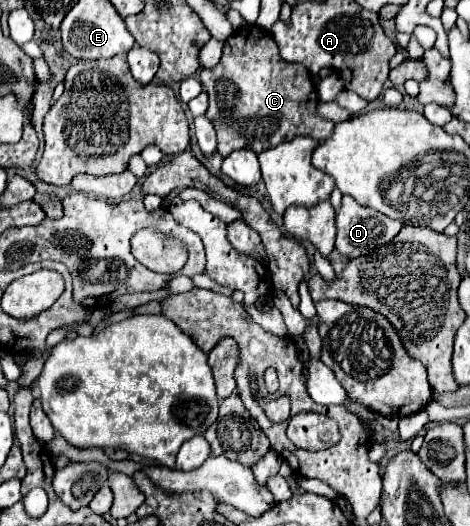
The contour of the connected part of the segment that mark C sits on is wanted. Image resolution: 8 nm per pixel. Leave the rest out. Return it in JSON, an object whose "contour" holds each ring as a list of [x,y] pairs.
{"contour":[[[245,25],[237,29],[225,41],[219,65],[201,69],[201,85],[209,95],[205,117],[217,131],[217,151],[221,157],[237,149],[261,153],[297,135],[309,135],[319,141],[333,135],[335,123],[315,113],[317,89],[313,87],[311,73],[301,63],[281,59],[275,39],[261,27]]]}

